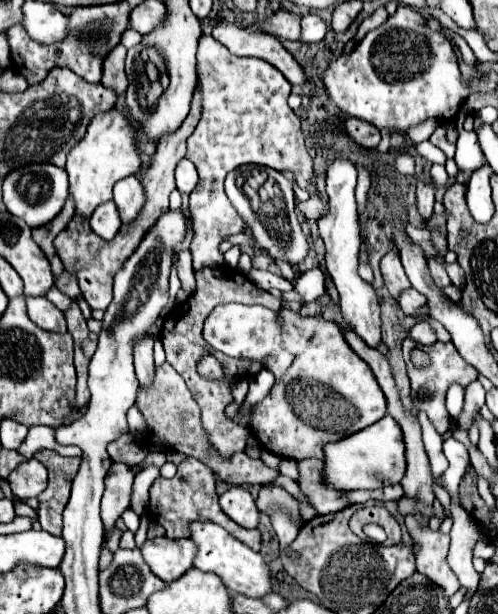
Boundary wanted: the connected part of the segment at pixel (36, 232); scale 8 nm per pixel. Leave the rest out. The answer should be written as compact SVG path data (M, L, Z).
M69 196L67 202L65 202L65 206L63 206L63 210L61 210L47 226L33 228L33 240L35 240L35 242L39 244L39 248L45 252L45 256L47 256L47 260L49 260L51 270L53 270L55 276L61 274L63 264L61 264L61 260L59 260L55 248L53 248L53 238L67 226L67 222L69 222L69 218L71 218L73 214L75 214L75 202L73 202L73 198Z

